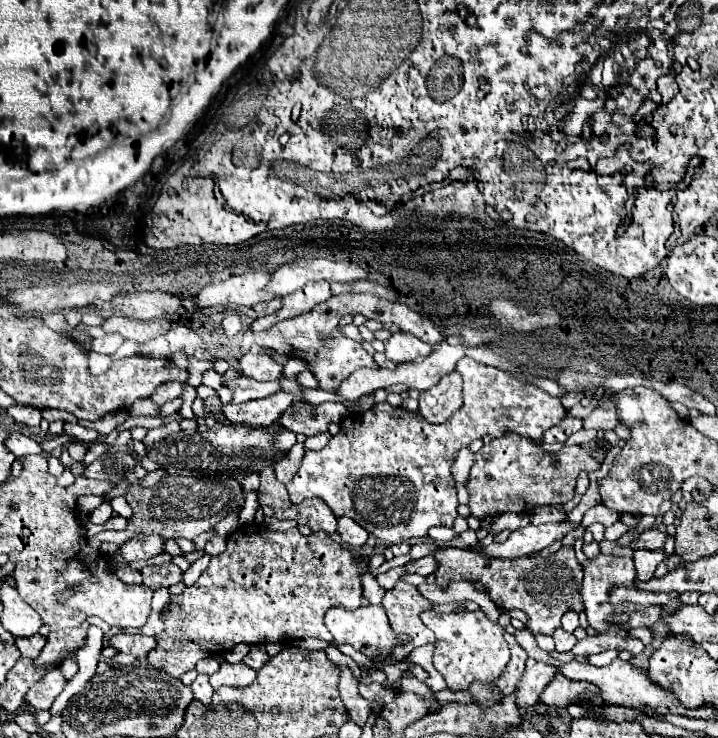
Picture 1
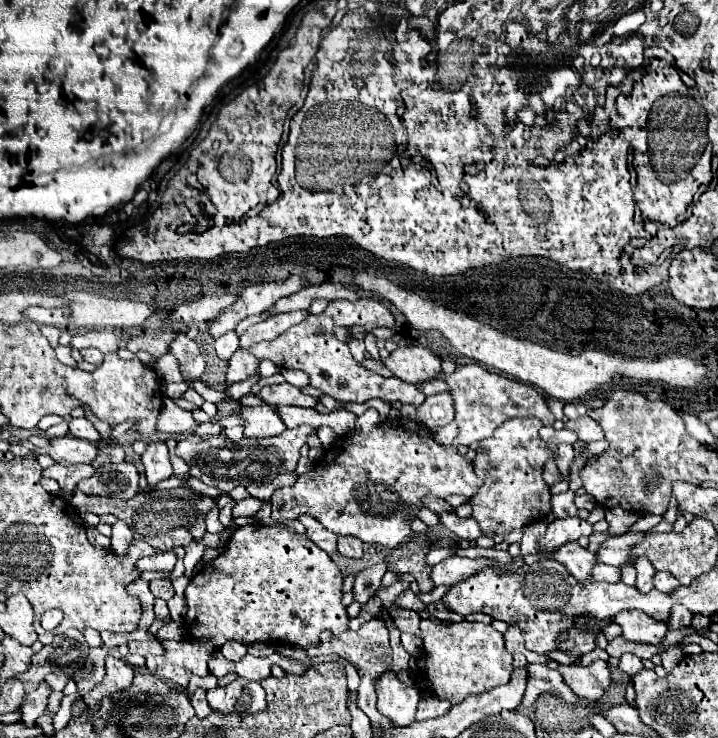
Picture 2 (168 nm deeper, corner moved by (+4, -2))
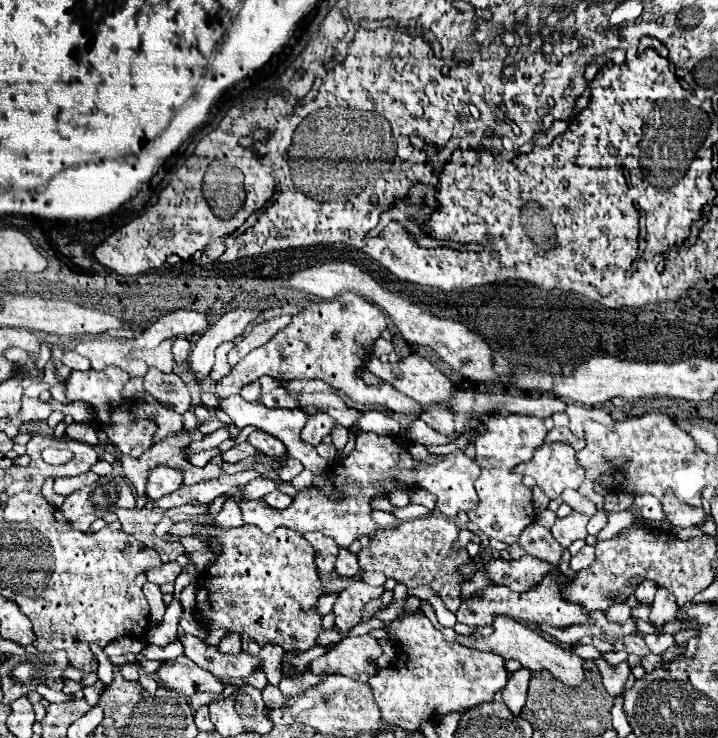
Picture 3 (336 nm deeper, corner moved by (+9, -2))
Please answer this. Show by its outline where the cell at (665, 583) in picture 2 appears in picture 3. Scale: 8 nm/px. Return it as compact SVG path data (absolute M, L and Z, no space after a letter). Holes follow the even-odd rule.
M657 588L653 610L651 610L651 622L657 626L663 626L665 622L673 620L675 614L677 614L675 596L671 596L671 592L667 592L667 588Z

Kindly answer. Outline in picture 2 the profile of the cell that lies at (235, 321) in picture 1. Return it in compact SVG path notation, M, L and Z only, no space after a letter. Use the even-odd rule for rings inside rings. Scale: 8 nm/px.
M226 332L224 336L220 336L220 340L216 340L216 354L220 360L228 362L230 356L238 350L238 336L236 332Z

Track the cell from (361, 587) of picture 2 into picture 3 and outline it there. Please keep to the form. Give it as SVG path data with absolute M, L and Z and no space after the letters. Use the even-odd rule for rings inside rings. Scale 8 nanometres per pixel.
M355 580L347 590L343 590L333 606L335 612L335 624L339 630L349 630L355 624L361 622L361 608L383 594L383 588L373 588L369 584L363 584L363 580Z

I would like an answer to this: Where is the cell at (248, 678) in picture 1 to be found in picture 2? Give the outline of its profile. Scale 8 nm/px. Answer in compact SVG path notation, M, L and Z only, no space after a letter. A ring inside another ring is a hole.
M236 678L232 684L216 690L208 690L208 704L212 710L220 714L230 714L230 712L264 712L268 702L266 702L266 692L258 682L248 682L244 678Z

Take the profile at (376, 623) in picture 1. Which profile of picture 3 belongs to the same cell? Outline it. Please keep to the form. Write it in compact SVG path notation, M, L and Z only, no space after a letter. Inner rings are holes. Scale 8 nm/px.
M371 634L349 636L337 642L327 654L311 662L311 672L343 674L359 682L369 682L377 672L377 658L383 654L379 640Z

